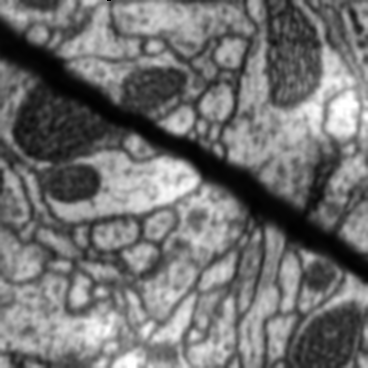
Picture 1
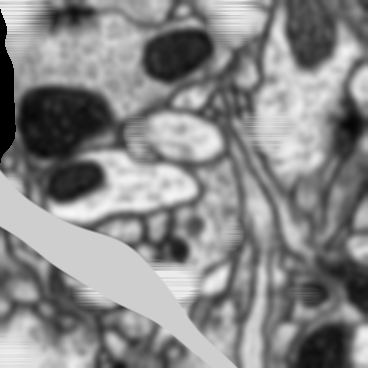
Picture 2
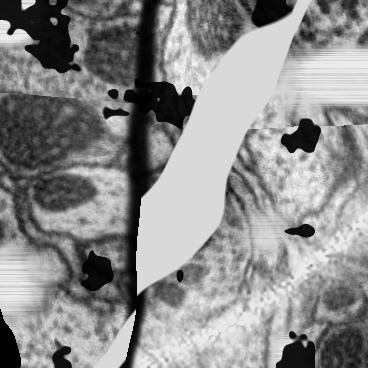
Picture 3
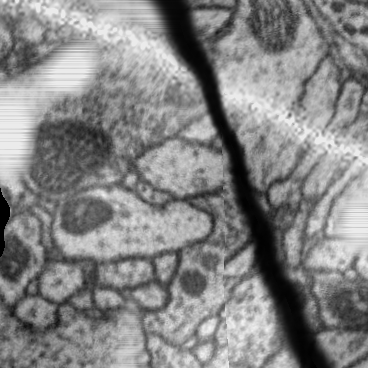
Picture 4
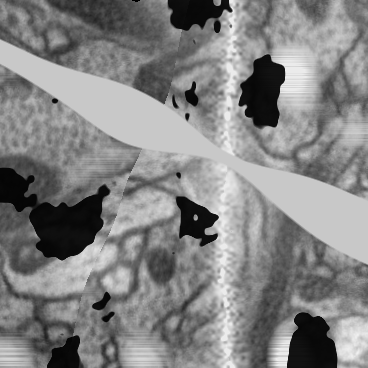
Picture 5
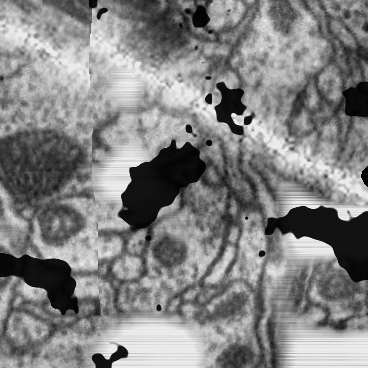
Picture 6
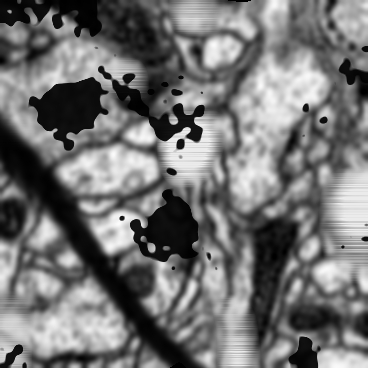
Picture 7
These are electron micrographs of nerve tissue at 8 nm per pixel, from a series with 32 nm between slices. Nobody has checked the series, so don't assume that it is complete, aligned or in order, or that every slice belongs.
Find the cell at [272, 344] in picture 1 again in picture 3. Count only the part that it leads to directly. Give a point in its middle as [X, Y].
[312, 333]

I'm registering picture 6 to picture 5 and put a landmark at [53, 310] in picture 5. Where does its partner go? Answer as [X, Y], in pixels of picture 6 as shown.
[84, 284]

